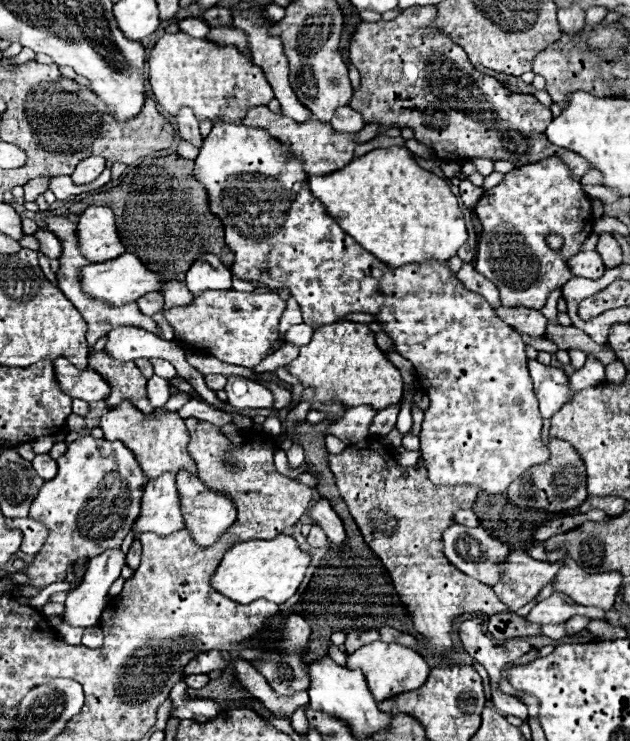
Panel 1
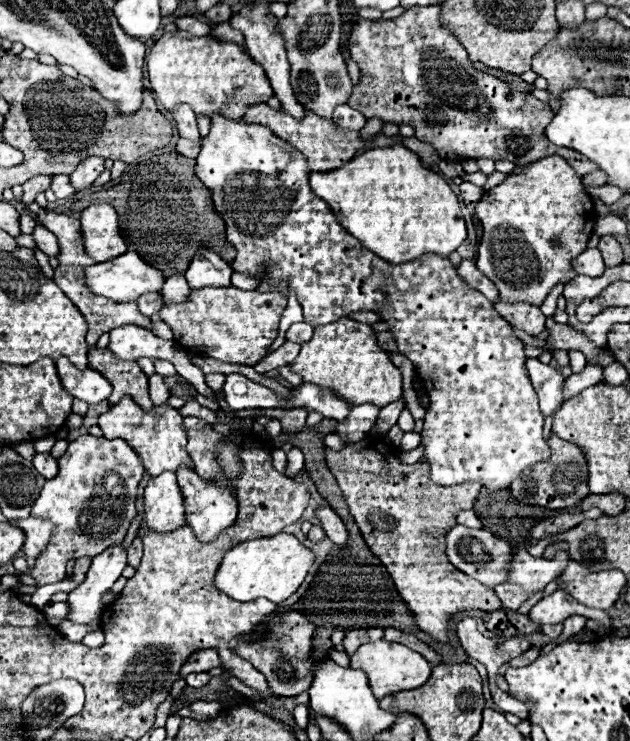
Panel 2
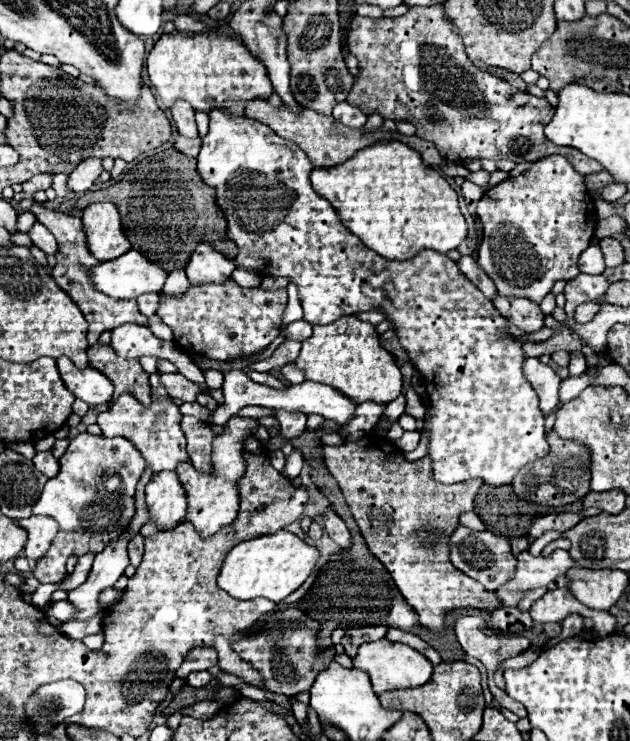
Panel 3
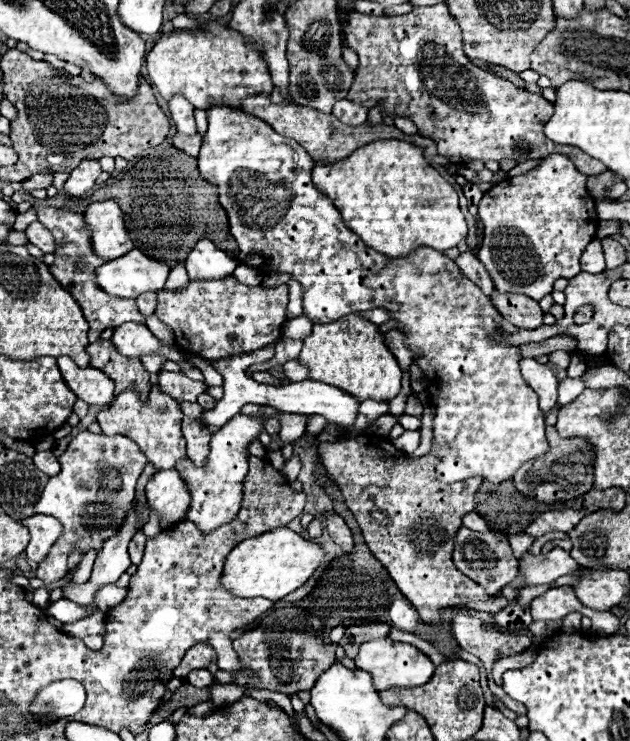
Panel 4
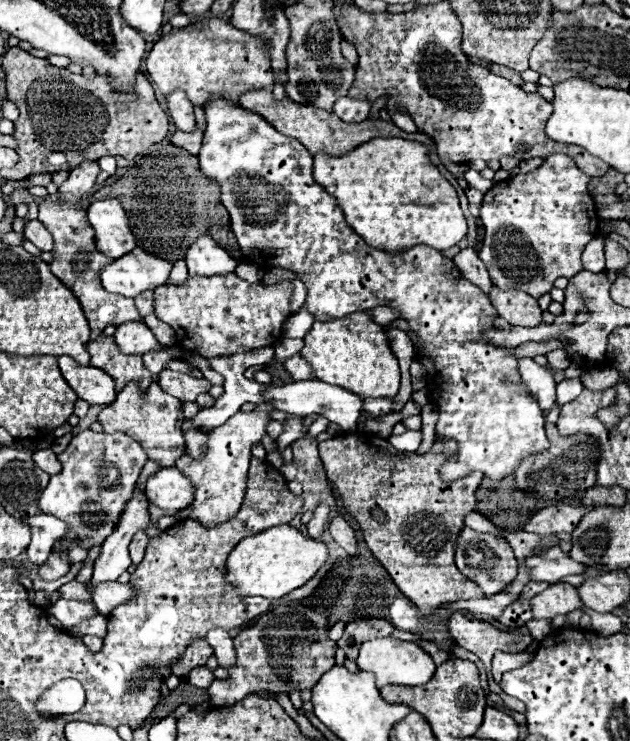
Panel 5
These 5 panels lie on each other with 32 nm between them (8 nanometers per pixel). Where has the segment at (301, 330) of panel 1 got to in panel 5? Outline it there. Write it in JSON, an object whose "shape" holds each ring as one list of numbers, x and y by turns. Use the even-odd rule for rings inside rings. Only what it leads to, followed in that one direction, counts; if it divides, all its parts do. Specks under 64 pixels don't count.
{"shape":[[302,304,302,308,296,314,292,314,284,324,284,338,304,338,312,328,312,322,314,314,308,312,306,304]]}

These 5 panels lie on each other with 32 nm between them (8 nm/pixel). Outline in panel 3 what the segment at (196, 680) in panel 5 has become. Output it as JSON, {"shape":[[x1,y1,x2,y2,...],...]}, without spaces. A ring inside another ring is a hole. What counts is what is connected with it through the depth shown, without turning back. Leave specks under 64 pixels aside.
{"shape":[[190,672,190,676,186,678,186,682,188,682,190,686,194,686,194,688,202,688,202,686,206,686,210,680,212,680,210,672]]}

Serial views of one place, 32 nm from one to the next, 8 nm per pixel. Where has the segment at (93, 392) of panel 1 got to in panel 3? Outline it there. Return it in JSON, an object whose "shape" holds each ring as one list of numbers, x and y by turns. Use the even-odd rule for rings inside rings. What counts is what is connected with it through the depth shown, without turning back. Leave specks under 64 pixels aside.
{"shape":[[60,356,56,362,58,362,58,370,60,370,60,376,62,376,66,388,76,398,88,402,90,406,108,404,112,400,114,384,102,372,98,372,94,368,80,370,66,356]]}

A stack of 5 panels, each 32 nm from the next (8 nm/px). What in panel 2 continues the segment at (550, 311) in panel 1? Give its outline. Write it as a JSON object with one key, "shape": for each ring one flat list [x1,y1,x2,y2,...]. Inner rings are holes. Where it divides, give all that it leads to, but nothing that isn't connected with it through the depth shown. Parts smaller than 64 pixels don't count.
{"shape":[[556,284,554,288,552,288,552,292,548,294,543,304,540,306,540,310,546,317,553,318,554,312,557,308,557,299,560,294,562,294,562,290,564,290,564,284]]}

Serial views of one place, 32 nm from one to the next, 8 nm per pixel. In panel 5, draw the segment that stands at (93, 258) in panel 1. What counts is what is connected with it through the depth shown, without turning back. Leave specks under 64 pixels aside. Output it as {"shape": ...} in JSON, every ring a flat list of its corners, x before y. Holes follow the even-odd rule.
{"shape":[[116,198,92,202,88,208,88,222,96,230,96,246,102,254,122,258,136,248,126,210]]}

